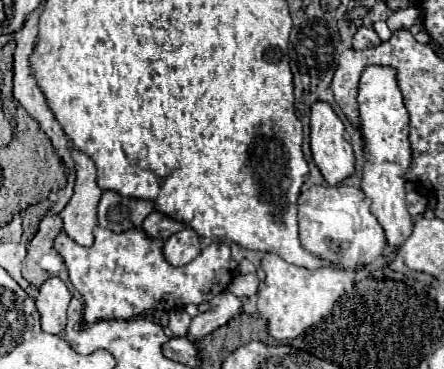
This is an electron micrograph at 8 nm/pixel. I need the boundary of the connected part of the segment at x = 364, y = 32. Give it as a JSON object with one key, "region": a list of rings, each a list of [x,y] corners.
{"region":[[[359,27],[355,37],[353,37],[353,47],[355,49],[369,49],[369,47],[377,47],[381,43],[381,39],[377,37],[377,33],[373,29],[367,27]]]}

